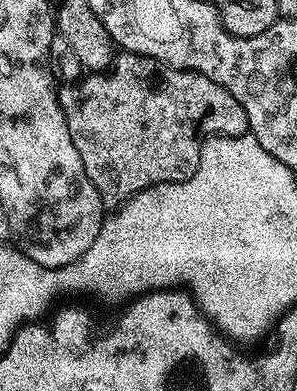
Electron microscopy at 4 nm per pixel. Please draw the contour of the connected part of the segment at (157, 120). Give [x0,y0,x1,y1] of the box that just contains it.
[58,52,248,211]

